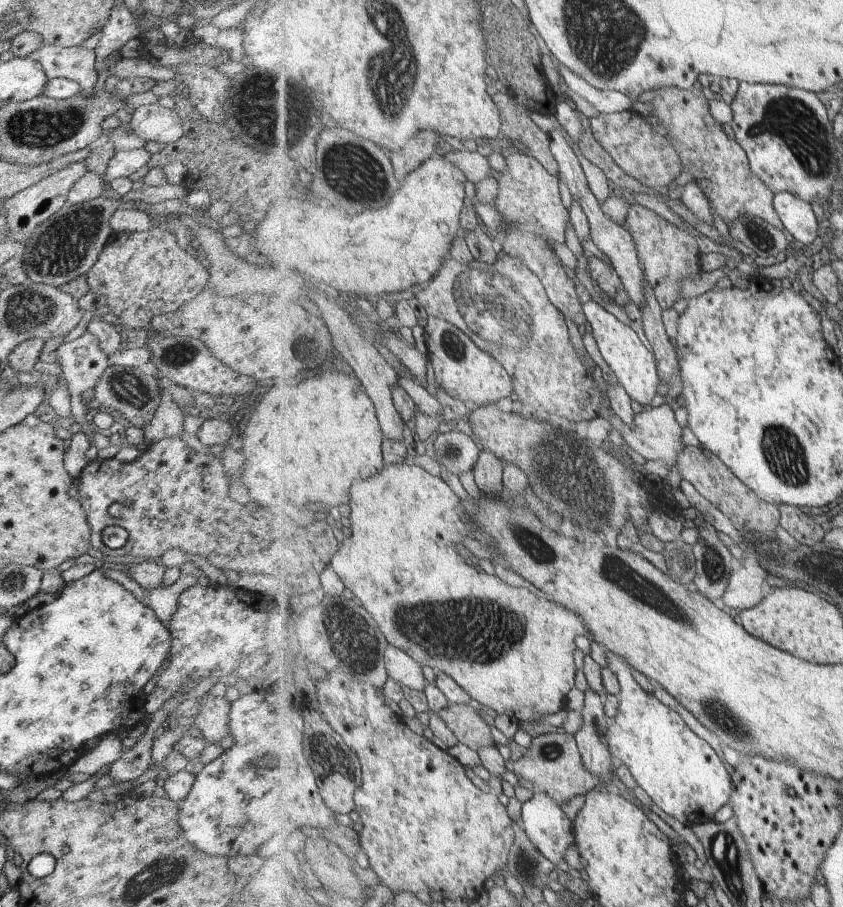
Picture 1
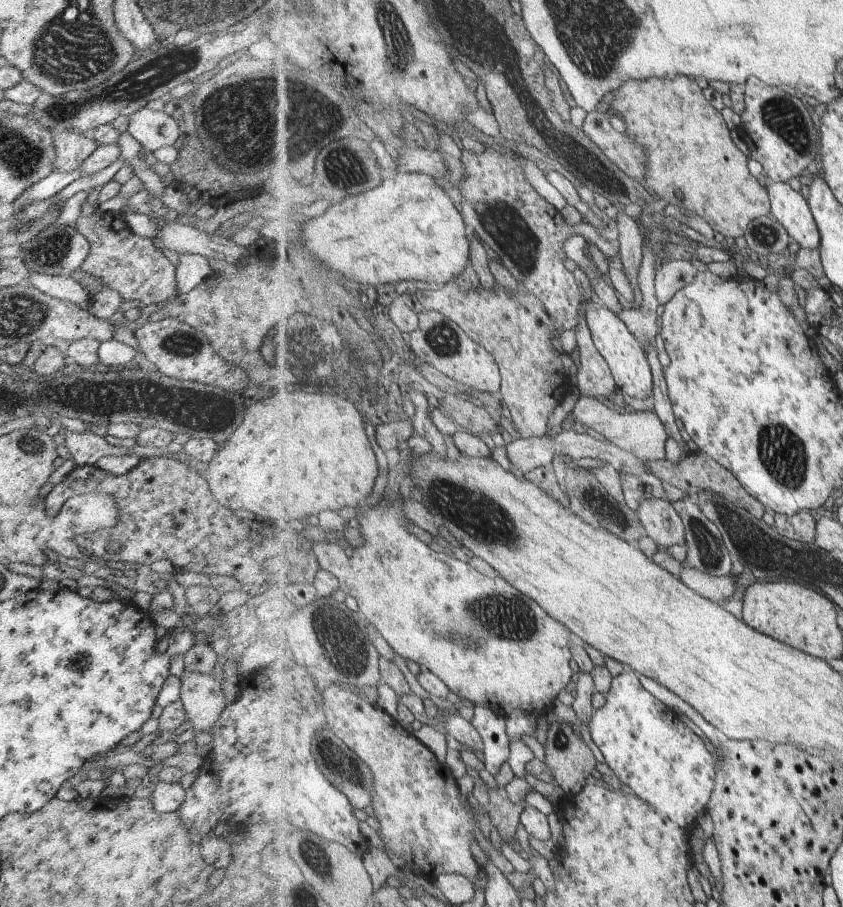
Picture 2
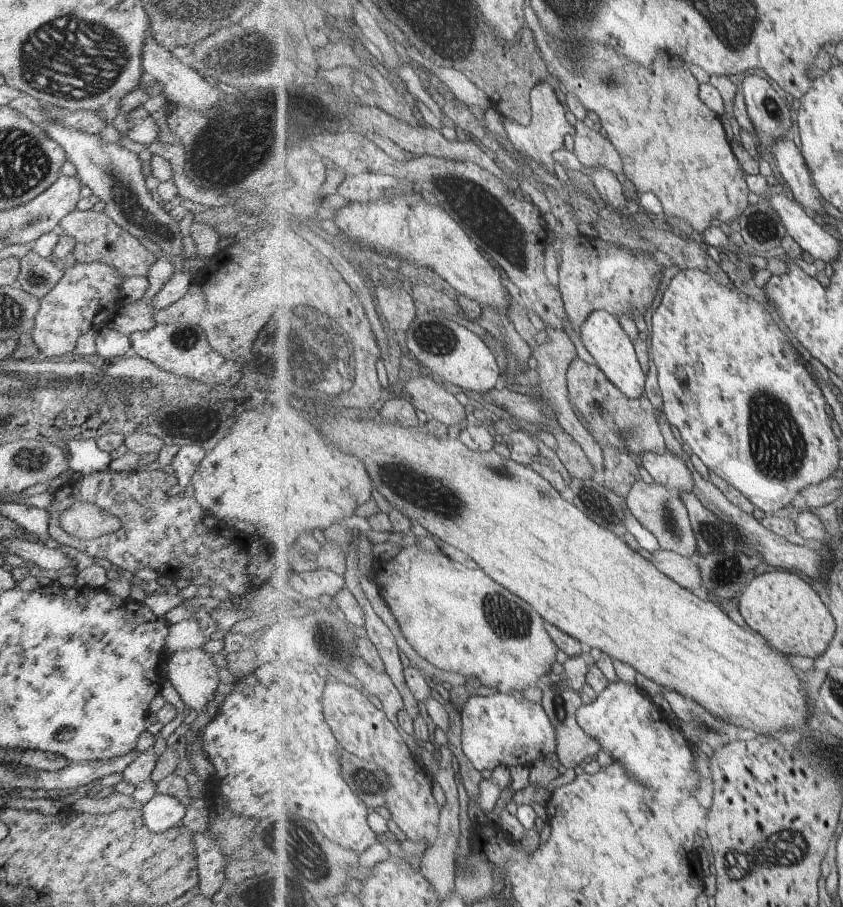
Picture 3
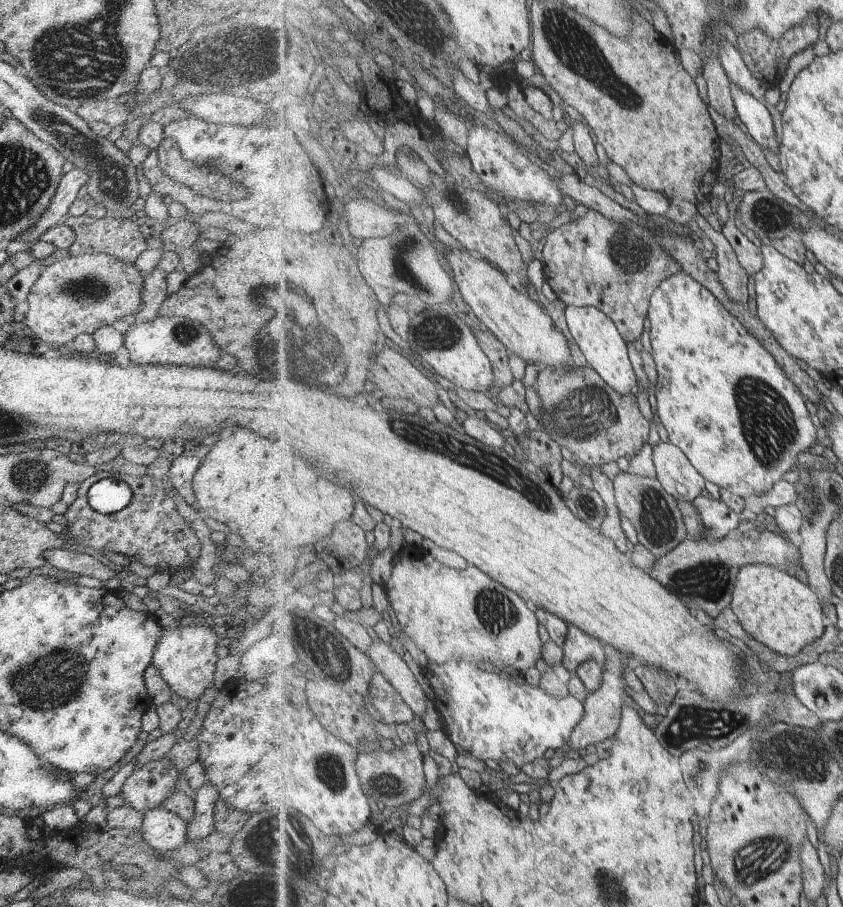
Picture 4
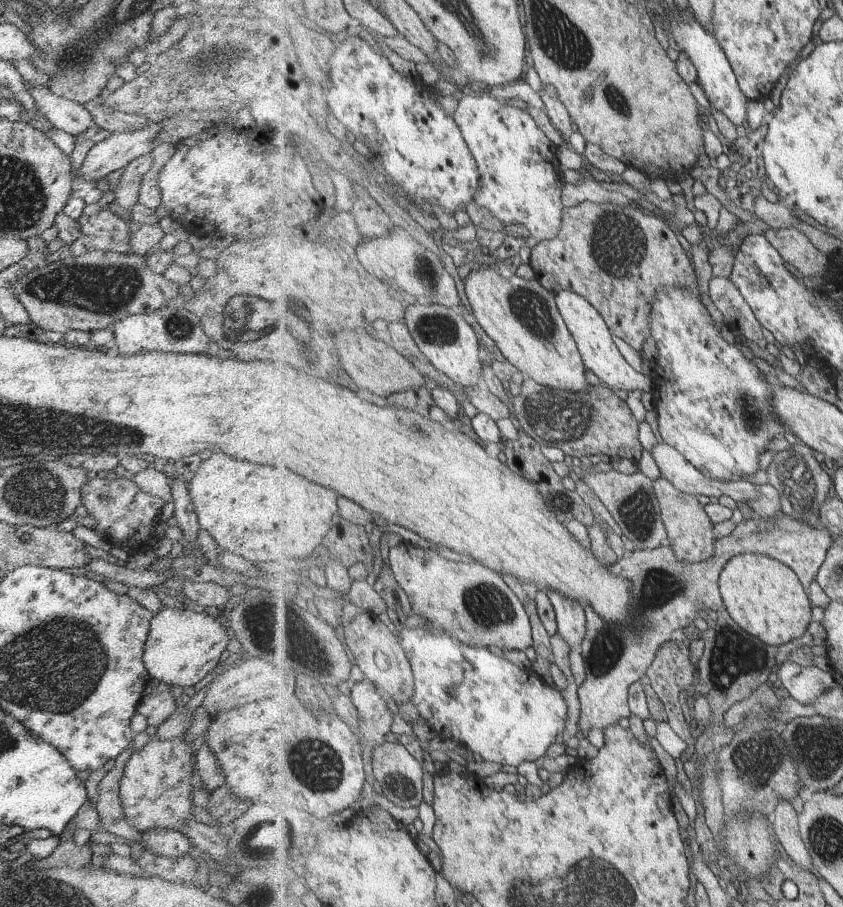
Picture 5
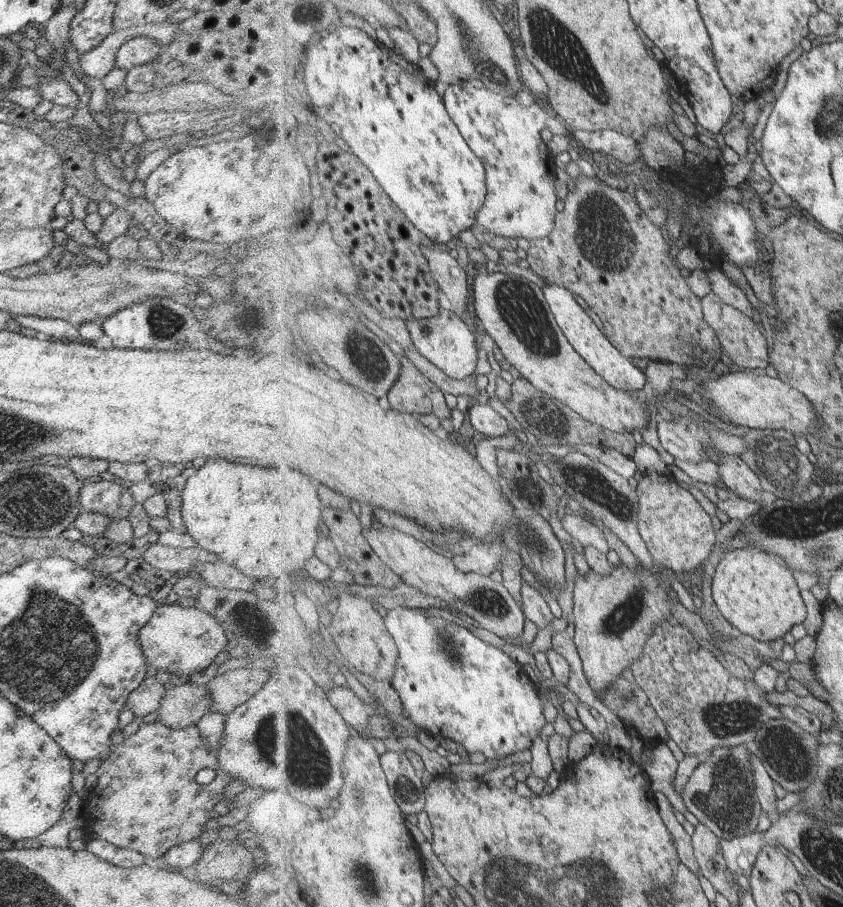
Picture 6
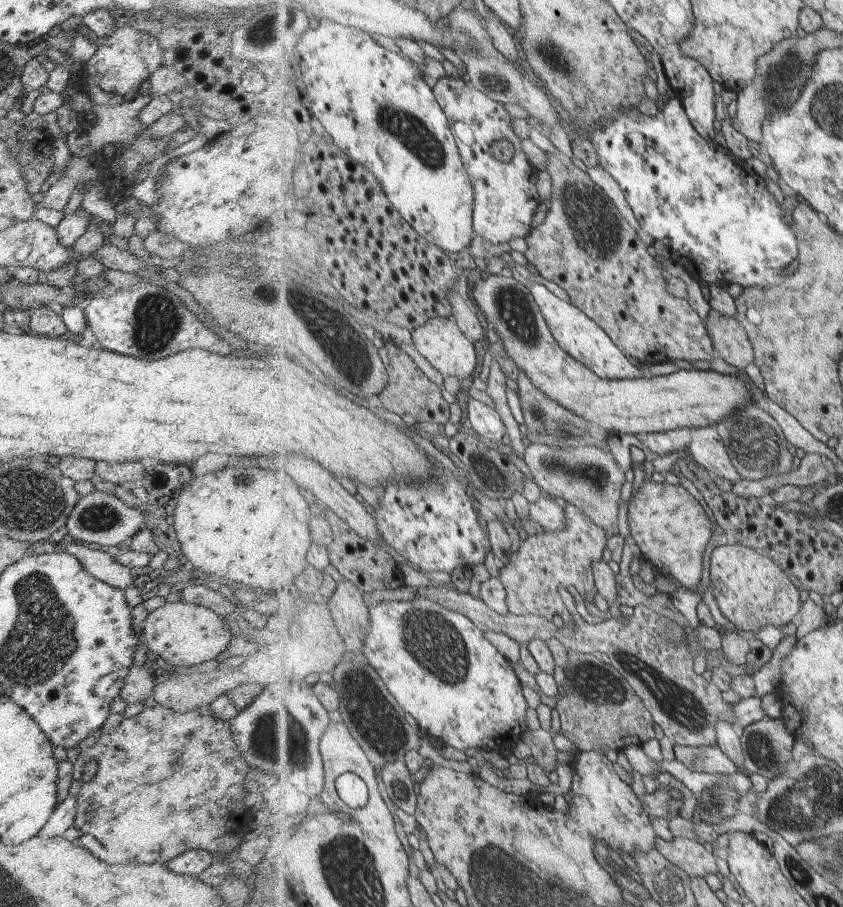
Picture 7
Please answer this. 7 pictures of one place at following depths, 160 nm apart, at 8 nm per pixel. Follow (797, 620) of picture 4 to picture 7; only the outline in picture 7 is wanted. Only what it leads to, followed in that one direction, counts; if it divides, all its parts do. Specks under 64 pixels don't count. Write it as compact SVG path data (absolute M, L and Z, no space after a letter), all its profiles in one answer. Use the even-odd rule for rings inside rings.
M728 543L715 548L711 556L711 589L722 614L745 632L757 632L769 624L781 628L801 612L804 595L771 557L753 547Z

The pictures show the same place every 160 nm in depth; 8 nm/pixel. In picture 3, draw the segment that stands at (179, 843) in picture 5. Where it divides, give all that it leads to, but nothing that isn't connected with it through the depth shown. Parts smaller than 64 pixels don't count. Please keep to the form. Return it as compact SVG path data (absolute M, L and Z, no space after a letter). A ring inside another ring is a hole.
M155 793L142 807L144 825L154 833L180 824L185 804L174 796Z

